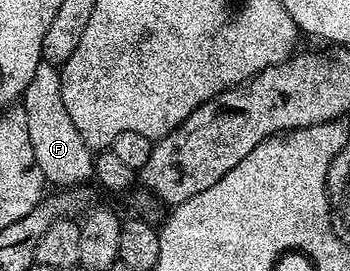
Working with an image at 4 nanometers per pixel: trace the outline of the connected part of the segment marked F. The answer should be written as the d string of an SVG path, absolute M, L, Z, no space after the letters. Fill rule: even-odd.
M45 62L38 64L36 74L22 92L20 106L25 110L28 136L40 166L43 179L56 188L76 188L93 177L93 151L68 117L62 96L62 81L59 69Z

